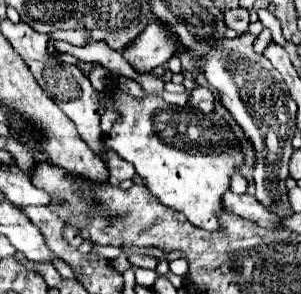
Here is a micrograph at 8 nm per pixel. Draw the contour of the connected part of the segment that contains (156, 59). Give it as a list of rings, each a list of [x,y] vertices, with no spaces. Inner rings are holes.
[[[149,20],[147,28],[135,38],[135,42],[123,50],[123,58],[135,72],[151,72],[153,68],[163,66],[175,50],[177,40],[169,36],[167,28],[161,22]]]

